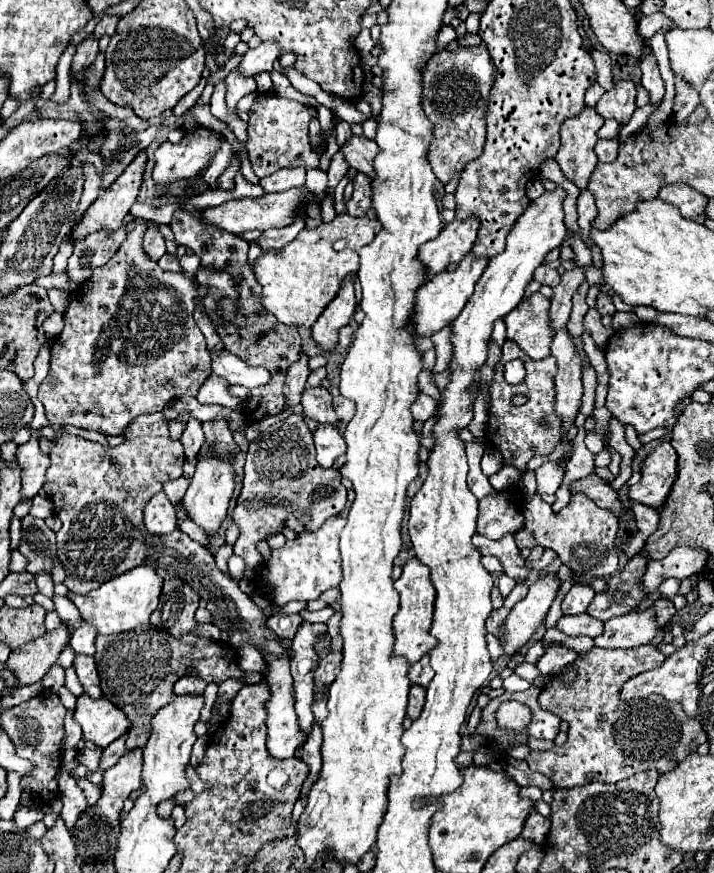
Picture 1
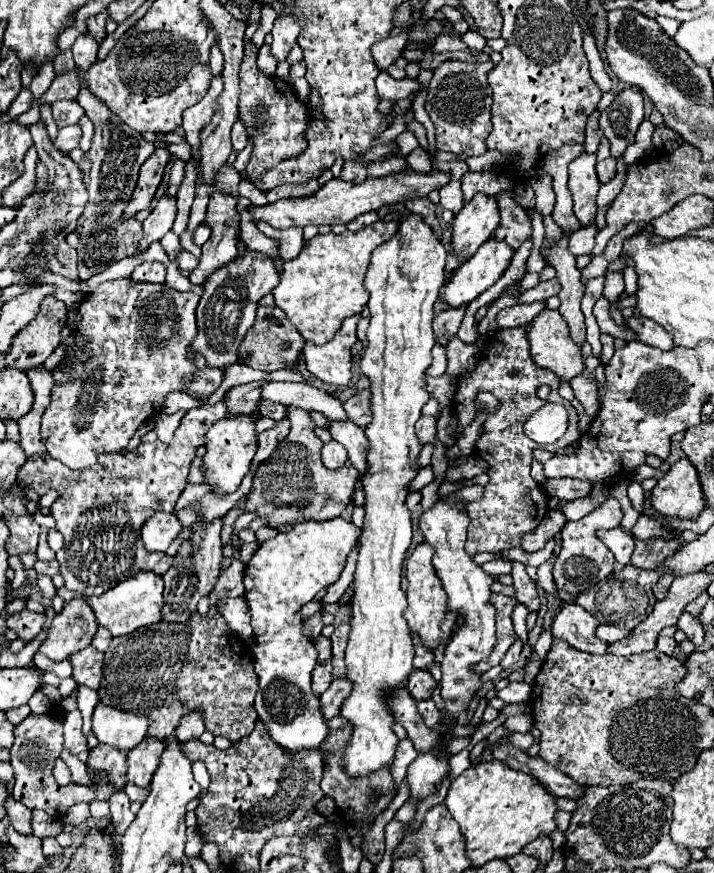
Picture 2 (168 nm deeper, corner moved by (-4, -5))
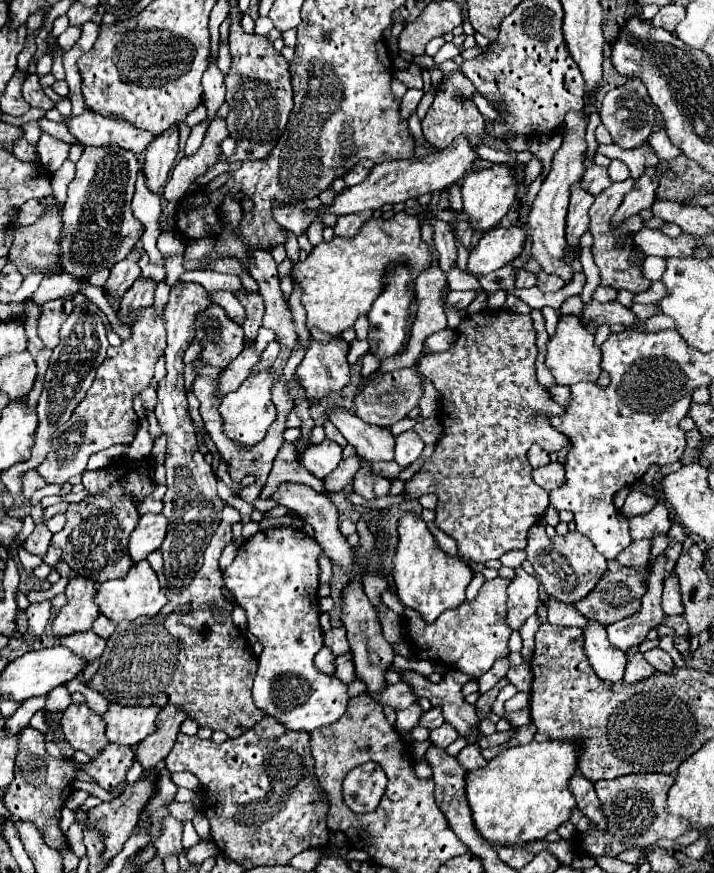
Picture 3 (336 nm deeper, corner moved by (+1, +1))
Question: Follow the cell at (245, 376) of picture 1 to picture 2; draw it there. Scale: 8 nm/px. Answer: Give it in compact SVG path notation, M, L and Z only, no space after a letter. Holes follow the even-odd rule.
M266 381L260 387L262 399L270 399L282 405L298 405L306 411L320 411L328 419L348 419L340 401L330 397L308 383L288 383L288 381Z

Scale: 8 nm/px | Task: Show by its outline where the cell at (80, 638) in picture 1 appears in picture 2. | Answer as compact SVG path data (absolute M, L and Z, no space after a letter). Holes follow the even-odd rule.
M98 627L96 635L94 635L94 639L92 639L92 647L96 647L98 651L106 651L106 649L108 649L110 639L112 639L110 631L108 631L106 627Z

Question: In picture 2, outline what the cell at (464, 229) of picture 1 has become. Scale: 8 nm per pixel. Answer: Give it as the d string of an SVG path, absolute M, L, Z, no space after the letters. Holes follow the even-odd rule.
M478 193L452 221L452 253L460 259L470 259L478 247L492 237L498 223L500 213L496 199Z

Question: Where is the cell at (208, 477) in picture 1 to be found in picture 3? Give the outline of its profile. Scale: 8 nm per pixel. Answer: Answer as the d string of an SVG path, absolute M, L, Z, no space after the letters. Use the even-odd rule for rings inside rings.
M265 369L255 375L251 375L241 387L229 395L223 397L223 403L219 407L223 415L223 431L229 439L241 443L241 445L255 445L263 441L267 429L275 421L275 403L271 399L271 389L273 389L273 371Z

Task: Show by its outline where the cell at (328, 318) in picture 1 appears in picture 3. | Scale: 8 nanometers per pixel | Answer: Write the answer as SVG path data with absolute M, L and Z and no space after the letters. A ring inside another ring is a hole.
M337 337L329 343L311 341L301 365L297 367L297 381L309 403L319 401L349 383L347 353L349 343L339 341Z

